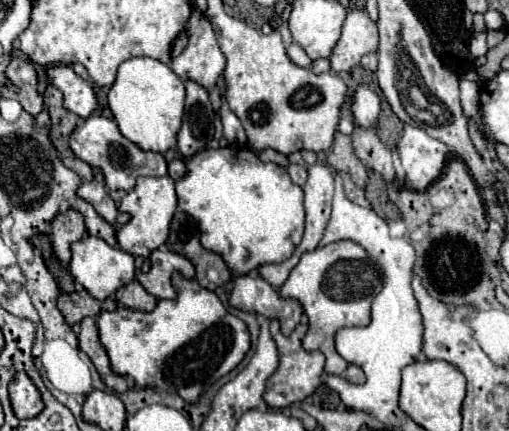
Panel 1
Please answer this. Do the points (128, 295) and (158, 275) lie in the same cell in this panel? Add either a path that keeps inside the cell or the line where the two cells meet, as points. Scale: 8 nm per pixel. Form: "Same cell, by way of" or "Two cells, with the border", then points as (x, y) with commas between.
Two cells, with the border (135, 280), (138, 280), (148, 293), (151, 293), (159, 300)

